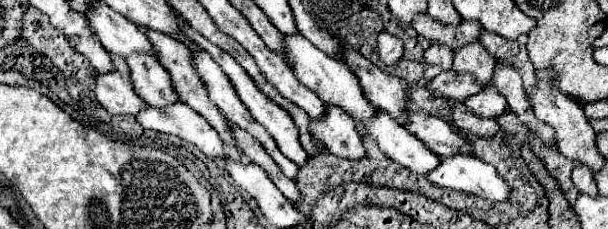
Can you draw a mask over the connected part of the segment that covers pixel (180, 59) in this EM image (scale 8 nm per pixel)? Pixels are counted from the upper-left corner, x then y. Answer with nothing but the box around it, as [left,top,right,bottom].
[143,28,235,146]

